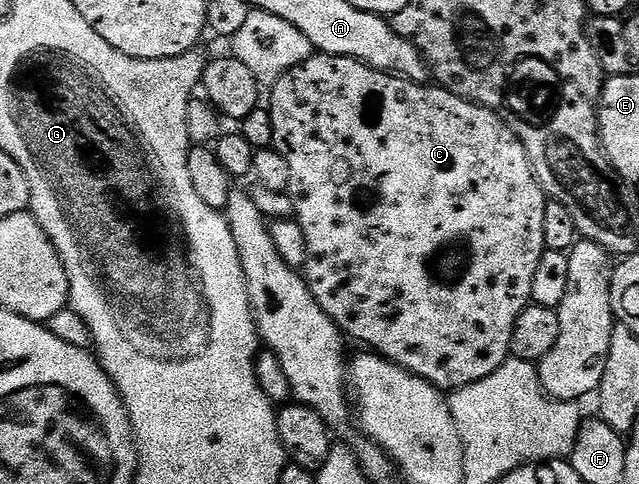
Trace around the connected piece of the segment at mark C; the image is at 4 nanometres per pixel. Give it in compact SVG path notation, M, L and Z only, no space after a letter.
M315 53L307 61L285 71L283 77L272 84L270 91L273 92L270 95L268 92L267 110L271 113L273 147L291 168L287 193L293 202L297 224L303 229L303 237L307 237L307 261L303 274L323 313L327 313L327 317L331 317L350 340L366 343L369 346L366 348L372 349L382 359L426 379L434 387L440 387L442 392L455 392L495 373L495 369L510 358L511 329L515 329L519 313L530 306L531 281L546 250L543 209L547 196L531 169L527 149L523 149L517 134L496 111L459 97L440 85L413 83L400 75L376 71L359 59L338 55Z

